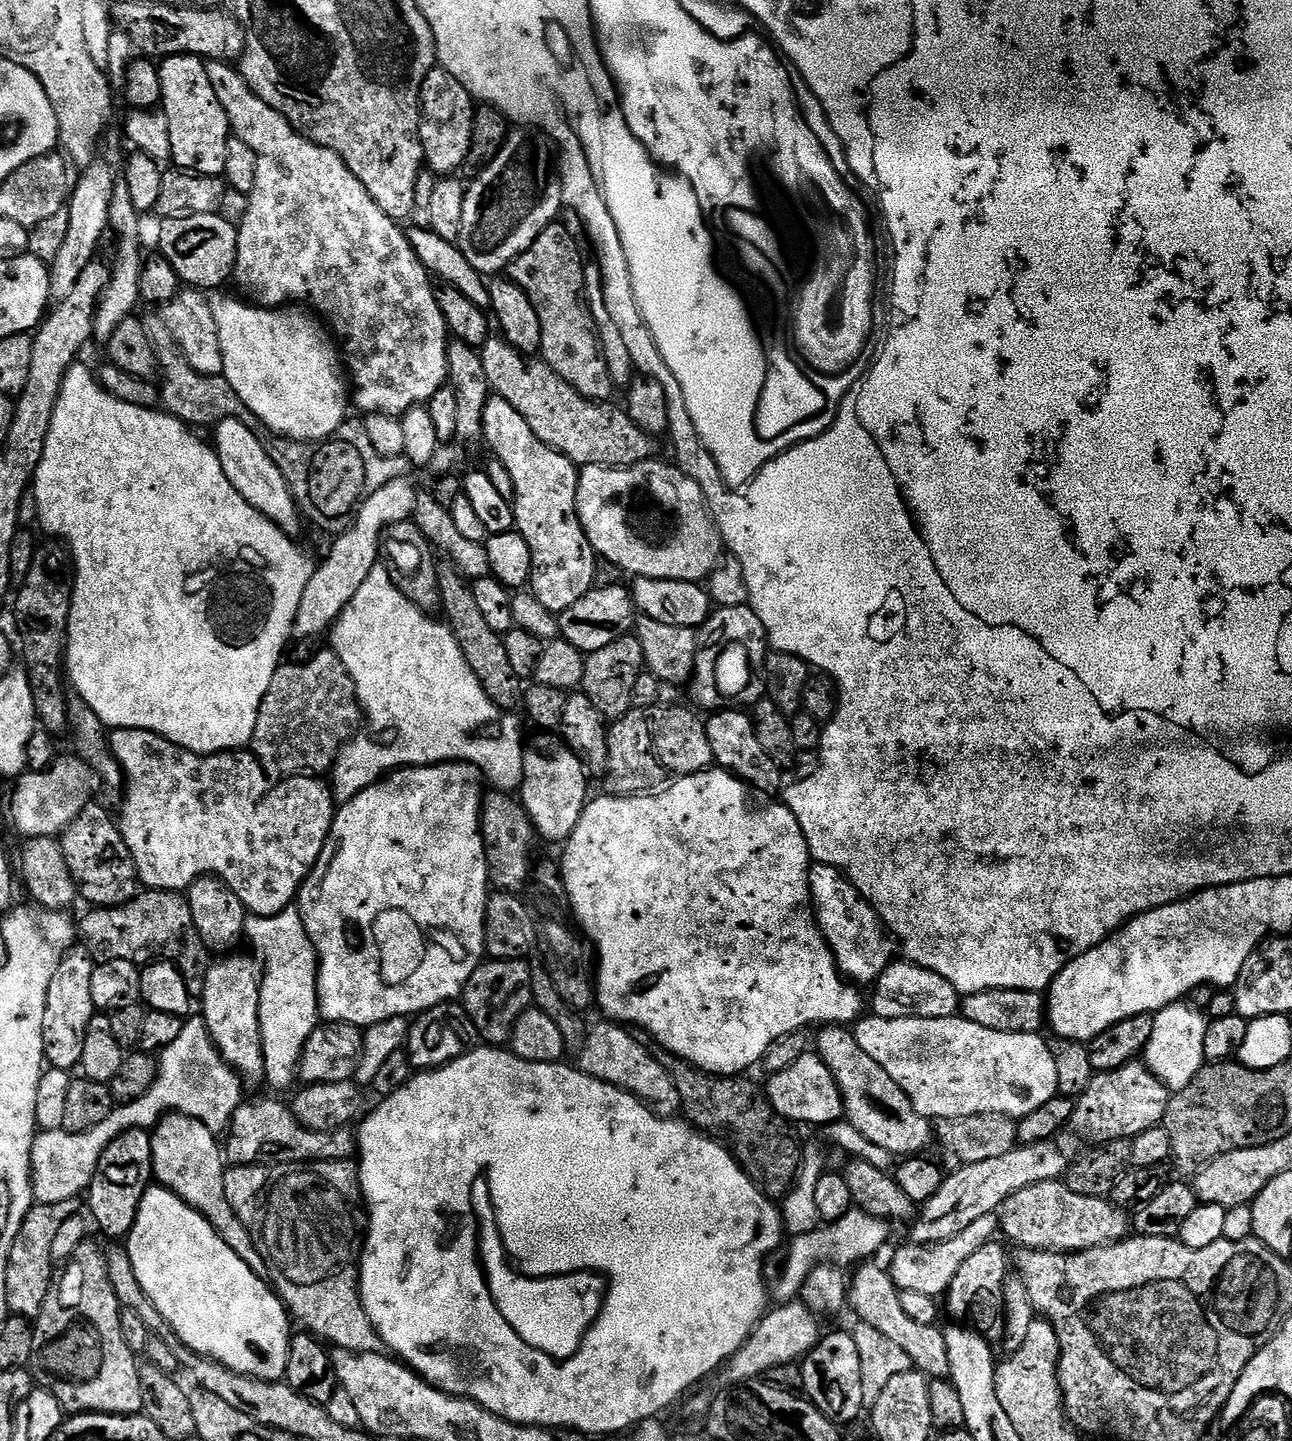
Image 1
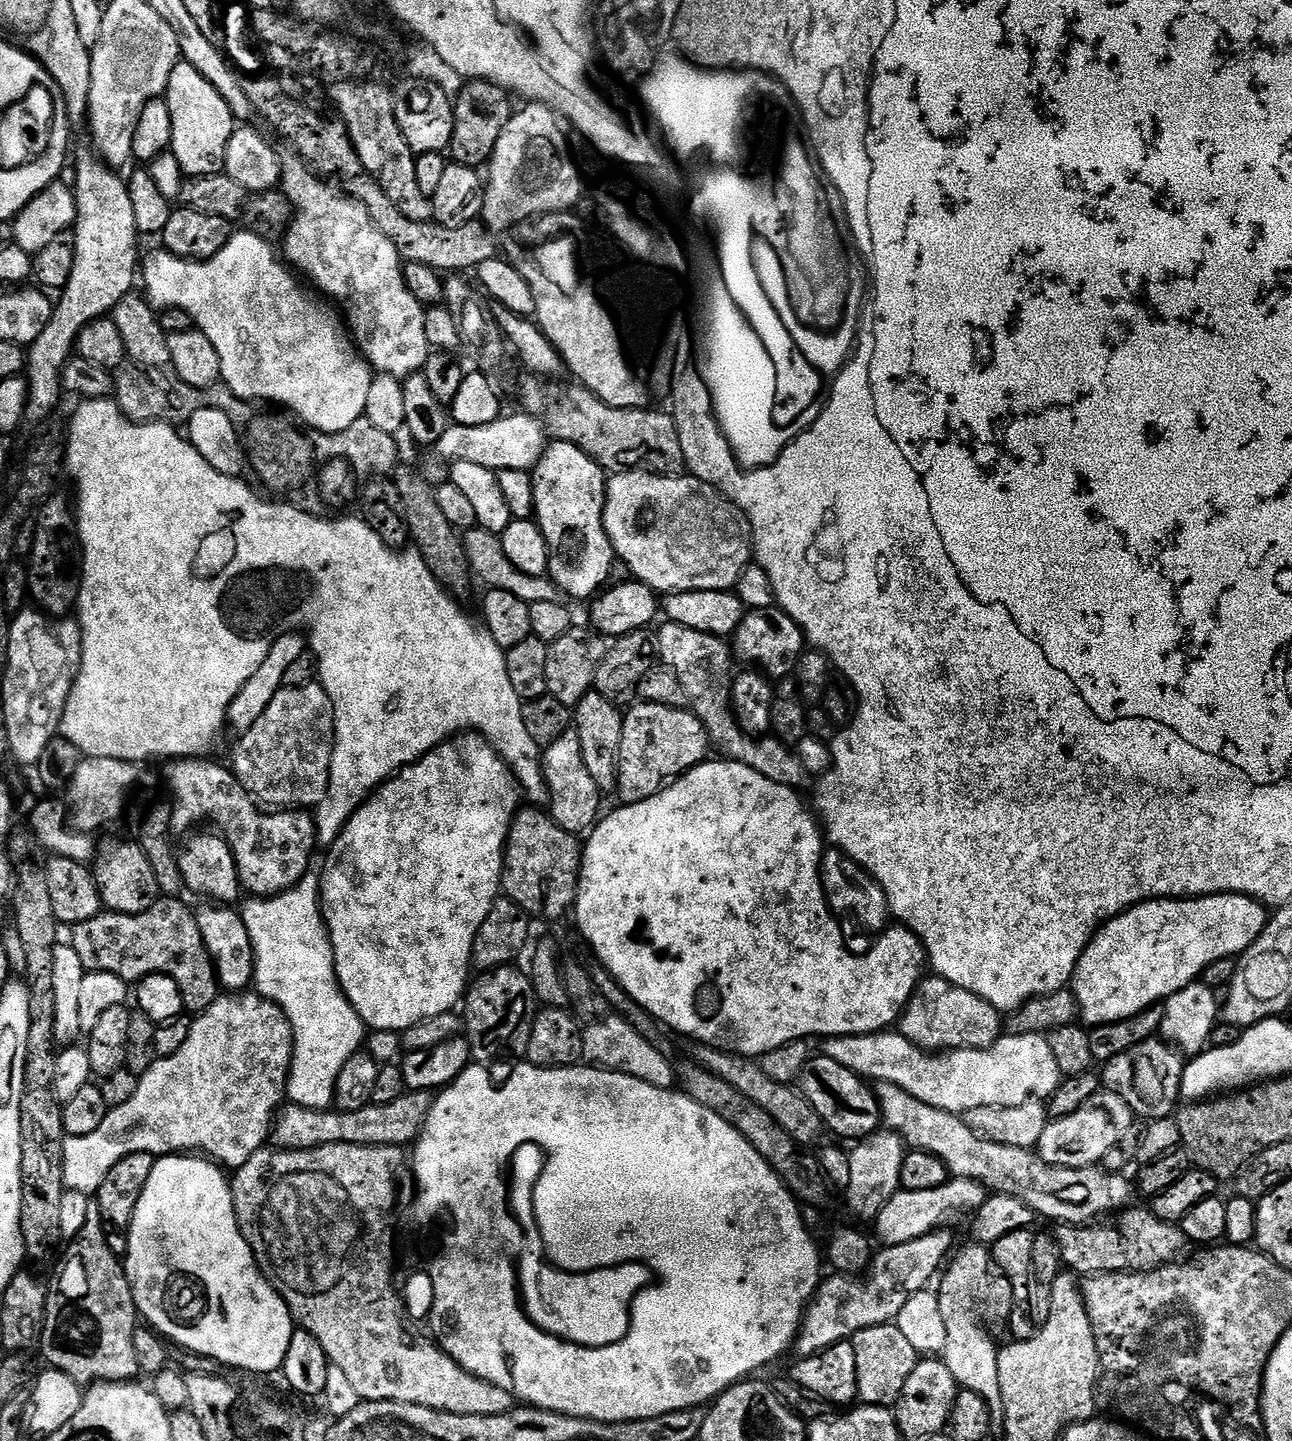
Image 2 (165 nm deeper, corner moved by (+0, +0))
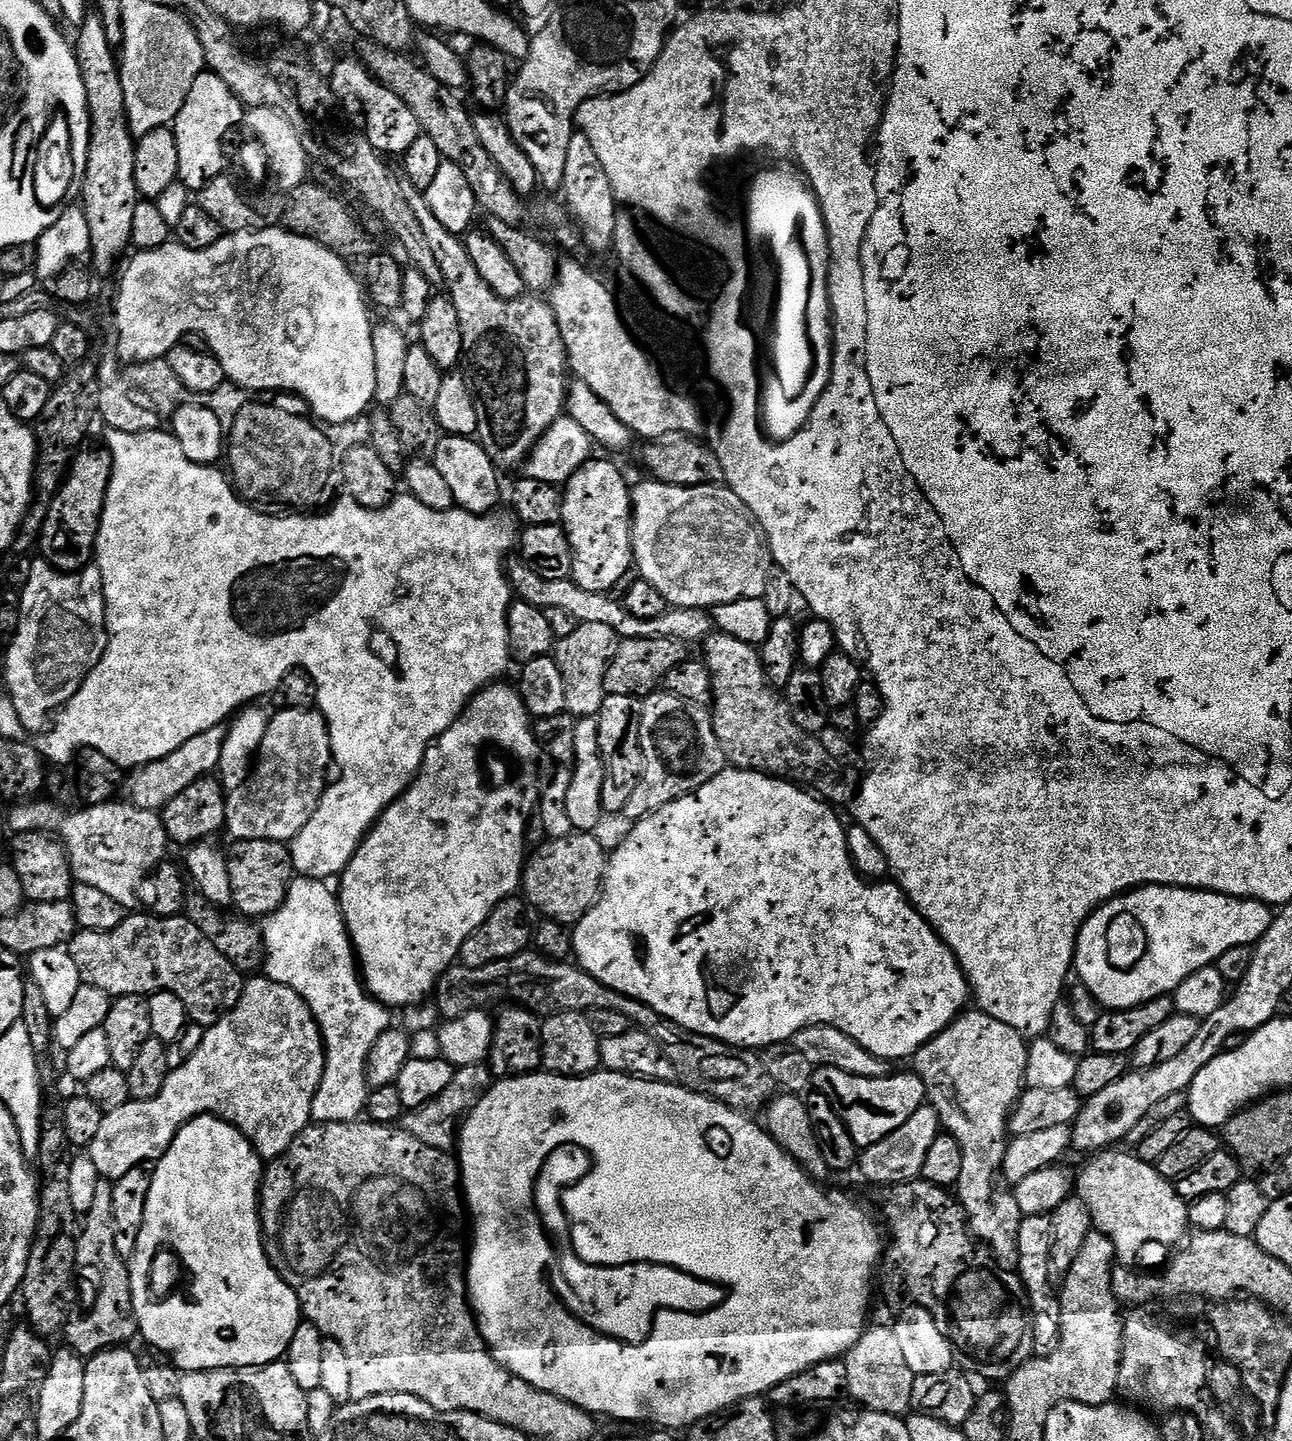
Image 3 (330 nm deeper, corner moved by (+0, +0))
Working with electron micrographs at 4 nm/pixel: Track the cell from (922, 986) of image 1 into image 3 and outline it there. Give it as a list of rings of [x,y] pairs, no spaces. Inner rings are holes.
[[[968,1010],[911,1057],[911,1067],[922,1078],[927,1103],[939,1114],[943,1131],[962,1146],[962,1175],[956,1197],[964,1198],[962,1202],[970,1210],[974,1192],[968,1188],[968,1176],[1003,1169],[1012,1109],[1026,1084],[1028,1049],[1025,1037],[1018,1030],[1008,1029],[1006,1022],[998,1022],[998,1018],[979,1010]]]

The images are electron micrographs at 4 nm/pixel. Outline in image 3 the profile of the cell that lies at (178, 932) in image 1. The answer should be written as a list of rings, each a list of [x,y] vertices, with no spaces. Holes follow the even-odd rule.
[[[125,915],[124,920],[114,930],[109,932],[77,931],[68,941],[66,947],[74,958],[74,966],[78,966],[81,981],[98,990],[102,990],[110,997],[143,996],[145,998],[153,992],[169,992],[182,998],[182,1006],[186,1006],[191,1023],[200,1024],[205,1030],[218,1023],[223,1016],[232,1011],[232,1007],[240,1001],[246,983],[240,969],[235,968],[227,958],[218,954],[218,946],[190,922],[187,915],[175,916],[144,916]]]

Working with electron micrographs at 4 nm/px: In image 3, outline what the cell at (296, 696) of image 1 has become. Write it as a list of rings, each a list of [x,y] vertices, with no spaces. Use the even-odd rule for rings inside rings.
[[[281,708],[271,713],[266,732],[260,742],[260,749],[254,756],[254,763],[252,764],[248,777],[242,786],[231,789],[227,793],[226,799],[228,805],[226,806],[226,818],[224,819],[224,828],[226,832],[232,835],[233,841],[238,840],[252,840],[252,839],[266,839],[279,840],[283,842],[291,842],[296,835],[302,830],[302,826],[306,826],[306,822],[310,822],[310,818],[314,818],[314,810],[318,810],[318,802],[322,798],[325,788],[330,783],[330,775],[328,776],[328,768],[333,767],[332,762],[332,747],[330,746],[330,734],[328,733],[328,721],[323,711],[316,712],[312,708]]]

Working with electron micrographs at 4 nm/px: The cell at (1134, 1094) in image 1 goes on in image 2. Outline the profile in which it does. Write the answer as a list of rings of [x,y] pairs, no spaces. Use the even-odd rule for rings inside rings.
[[[1153,1038],[1118,1054],[1103,1065],[1102,1084],[1118,1094],[1130,1110],[1144,1122],[1169,1119],[1181,1103],[1180,1087],[1185,1057],[1163,1038]]]

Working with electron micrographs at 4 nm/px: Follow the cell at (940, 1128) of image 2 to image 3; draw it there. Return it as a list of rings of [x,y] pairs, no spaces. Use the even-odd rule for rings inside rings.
[[[1104,1150],[1093,1155],[1092,1160],[1084,1168],[1084,1173],[1078,1176],[1078,1192],[1083,1196],[1086,1206],[1090,1210],[1092,1227],[1095,1231],[1110,1238],[1116,1248],[1116,1258],[1120,1262],[1132,1262],[1136,1255],[1147,1244],[1161,1244],[1168,1248],[1171,1244],[1179,1245],[1189,1235],[1188,1204],[1176,1192],[1173,1181],[1162,1178],[1156,1165],[1147,1164],[1139,1155],[1120,1150]]]

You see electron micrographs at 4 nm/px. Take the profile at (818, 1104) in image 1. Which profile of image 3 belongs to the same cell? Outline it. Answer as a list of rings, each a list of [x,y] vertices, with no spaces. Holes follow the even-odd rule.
[[[817,1067],[812,1074],[812,1088],[826,1094],[842,1122],[850,1130],[857,1149],[863,1150],[882,1142],[898,1126],[906,1126],[919,1108],[925,1107],[924,1083],[916,1076],[915,1071],[907,1070],[901,1076],[855,1076],[846,1074],[846,1070]]]

